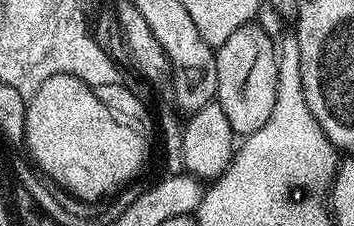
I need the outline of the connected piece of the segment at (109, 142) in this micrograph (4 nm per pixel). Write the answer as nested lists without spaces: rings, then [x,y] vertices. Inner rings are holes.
[[[56,73],[39,87],[37,94],[27,102],[25,111],[26,149],[31,160],[45,178],[53,177],[64,188],[65,194],[78,201],[103,202],[124,188],[144,165],[145,134],[130,131],[114,120],[114,115],[102,107],[95,88],[65,73]]]

